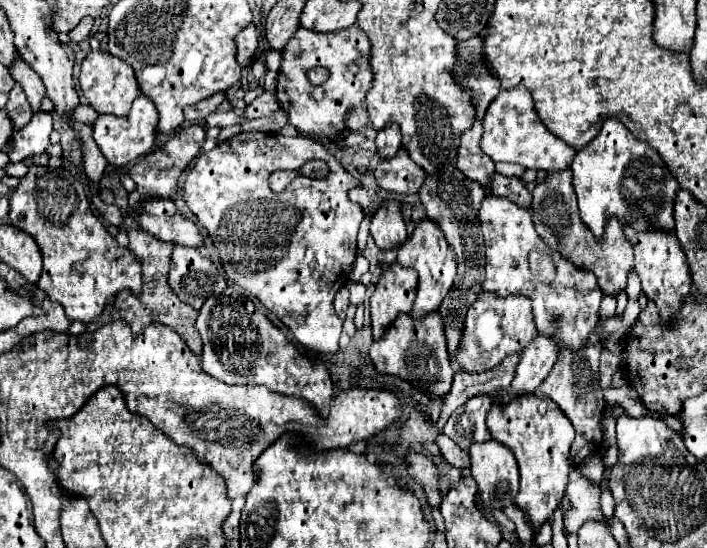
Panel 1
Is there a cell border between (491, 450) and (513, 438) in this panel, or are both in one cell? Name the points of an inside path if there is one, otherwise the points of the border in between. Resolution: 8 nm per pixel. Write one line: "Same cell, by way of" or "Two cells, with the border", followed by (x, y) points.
Two cells, with the border (492, 438), (510, 448), (517, 459), (520, 472), (520, 488), (514, 503)

